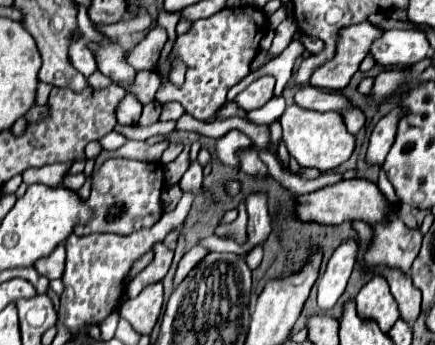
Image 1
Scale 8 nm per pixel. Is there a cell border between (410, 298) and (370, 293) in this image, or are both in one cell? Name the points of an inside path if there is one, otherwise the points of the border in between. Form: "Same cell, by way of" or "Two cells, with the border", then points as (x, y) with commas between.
Two cells, with the border (373, 271), (380, 272), (383, 275), (383, 278), (386, 278), (388, 280), (390, 293), (392, 293), (393, 298), (396, 300), (400, 318)

